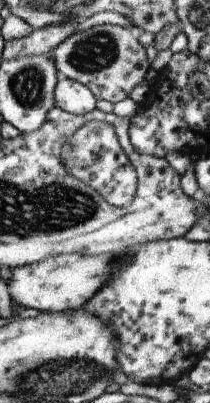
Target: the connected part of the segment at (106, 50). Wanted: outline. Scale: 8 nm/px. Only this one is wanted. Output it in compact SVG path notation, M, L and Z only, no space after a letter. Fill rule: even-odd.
M111 24L74 33L51 50L51 54L58 75L85 85L96 100L105 99L112 104L128 97L130 91L144 80L148 69L145 49L138 42L136 32Z

